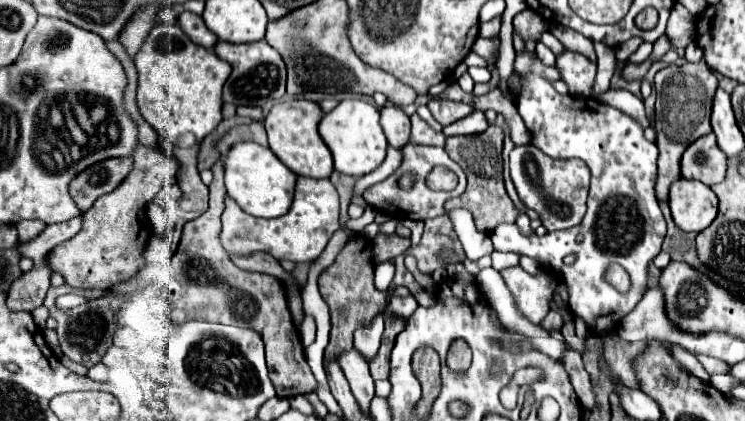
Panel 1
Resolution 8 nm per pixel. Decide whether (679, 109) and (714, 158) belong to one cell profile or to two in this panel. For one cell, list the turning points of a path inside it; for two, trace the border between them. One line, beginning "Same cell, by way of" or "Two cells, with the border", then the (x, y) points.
Two cells, with the border (682, 178), (681, 159), (687, 147), (697, 139), (712, 132)

